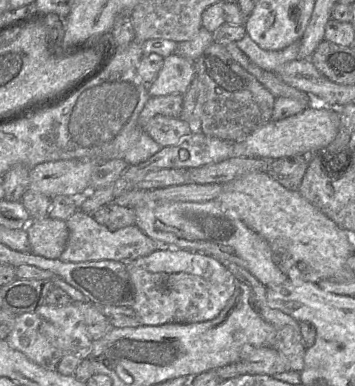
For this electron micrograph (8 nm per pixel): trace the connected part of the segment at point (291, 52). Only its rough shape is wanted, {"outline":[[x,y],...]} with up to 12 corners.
{"outline":[[246,34],[235,43],[254,64],[275,73],[297,59],[300,41],[264,50]]}

